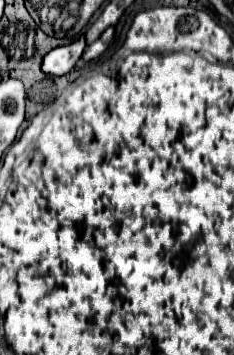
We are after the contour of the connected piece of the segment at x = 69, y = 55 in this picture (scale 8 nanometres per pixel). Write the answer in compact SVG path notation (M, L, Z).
M80 37L80 39L76 39L76 41L70 43L70 45L52 49L52 51L44 57L44 61L42 61L42 71L44 71L46 75L52 75L52 77L70 73L72 67L76 65L76 61L82 57L84 47L86 47L86 41L84 41L84 37Z

